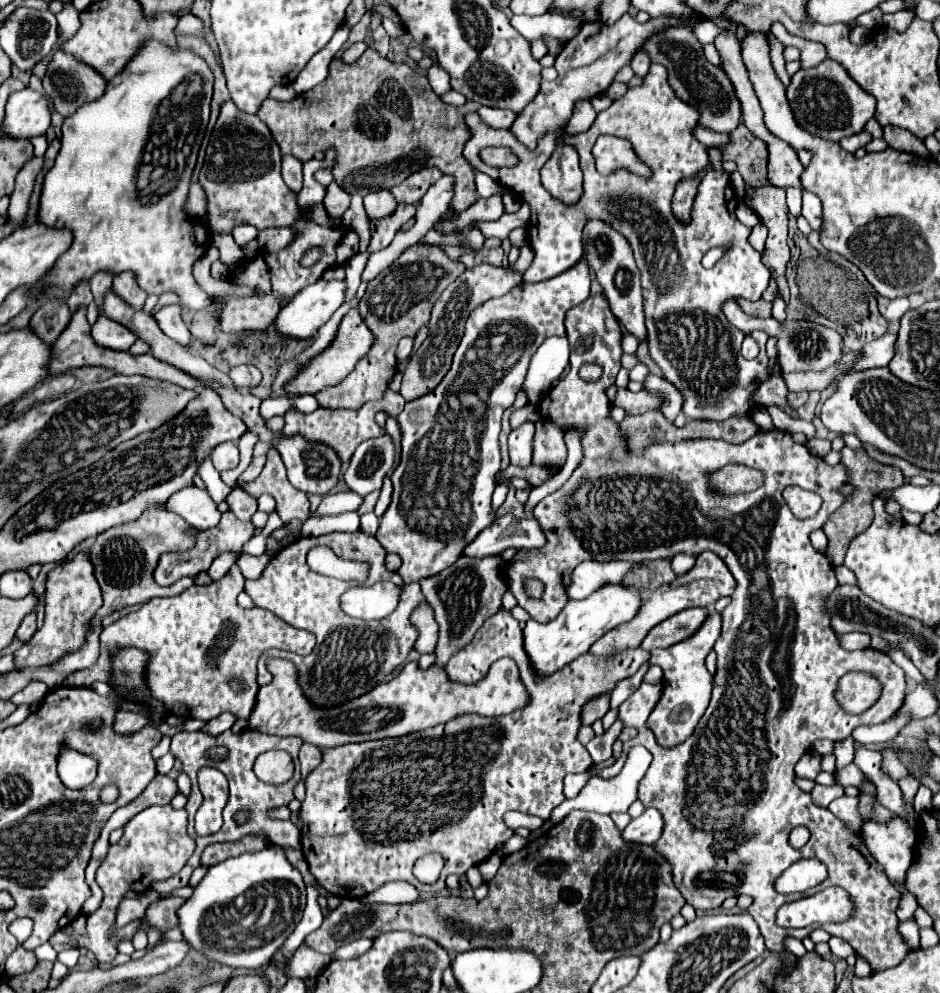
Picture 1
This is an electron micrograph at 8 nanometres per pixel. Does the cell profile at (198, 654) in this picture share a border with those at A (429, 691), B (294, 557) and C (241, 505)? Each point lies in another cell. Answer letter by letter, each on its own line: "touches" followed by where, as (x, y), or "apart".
A: touches (253, 704)
B: touches (282, 649)
C: apart

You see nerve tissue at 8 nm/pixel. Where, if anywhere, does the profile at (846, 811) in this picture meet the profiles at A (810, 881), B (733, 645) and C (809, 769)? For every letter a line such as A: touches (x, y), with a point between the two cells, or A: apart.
A: apart
B: touches (840, 820)
C: apart

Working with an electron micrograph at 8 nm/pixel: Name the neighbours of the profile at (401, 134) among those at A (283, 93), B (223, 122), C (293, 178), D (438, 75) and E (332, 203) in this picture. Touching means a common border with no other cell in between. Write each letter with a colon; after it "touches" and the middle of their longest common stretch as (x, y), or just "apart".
A: touches (281, 100)
B: touches (270, 132)
C: touches (294, 156)
D: touches (431, 86)
E: touches (342, 187)

